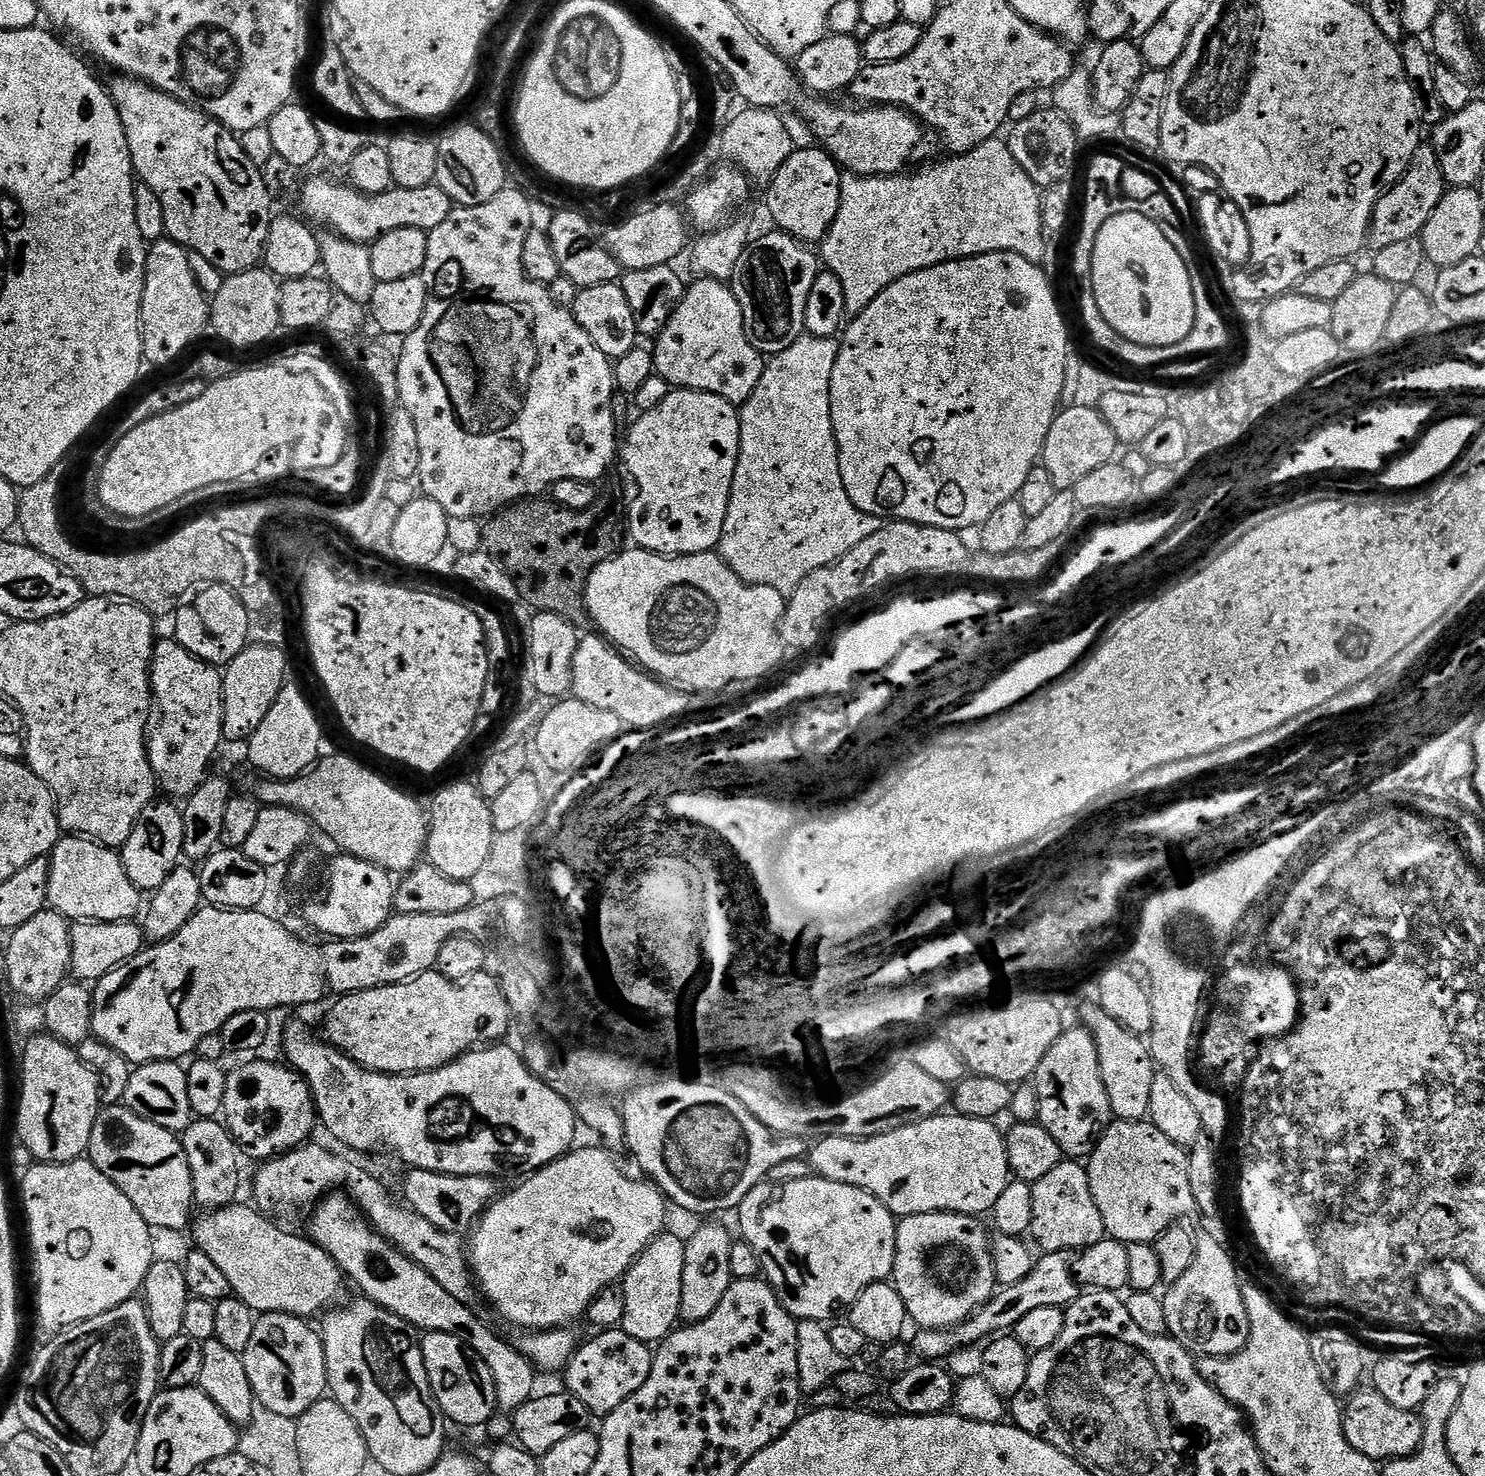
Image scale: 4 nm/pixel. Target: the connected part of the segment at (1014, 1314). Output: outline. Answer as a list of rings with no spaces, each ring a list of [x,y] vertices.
[[[1050,1252],[1041,1255],[1033,1263],[1032,1272],[1028,1277],[1017,1284],[1001,1287],[980,1311],[975,1312],[957,1328],[925,1328],[917,1331],[916,1341],[911,1341],[910,1344],[913,1353],[921,1361],[940,1362],[943,1361],[943,1356],[958,1351],[960,1347],[968,1348],[976,1343],[979,1345],[993,1334],[1004,1334],[1015,1329],[1016,1323],[1025,1314],[1030,1314],[1030,1310],[1038,1310],[1041,1306],[1058,1306],[1067,1309],[1068,1305],[1073,1304],[1082,1294],[1081,1285],[1076,1282],[1072,1266],[1073,1261],[1067,1252]]]

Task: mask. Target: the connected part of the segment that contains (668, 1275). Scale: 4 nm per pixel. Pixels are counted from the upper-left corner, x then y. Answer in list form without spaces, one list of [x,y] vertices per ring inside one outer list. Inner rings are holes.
[[[668,1235],[655,1236],[642,1255],[632,1263],[622,1281],[626,1294],[622,1331],[649,1346],[659,1345],[660,1341],[665,1340],[680,1320],[685,1241]]]

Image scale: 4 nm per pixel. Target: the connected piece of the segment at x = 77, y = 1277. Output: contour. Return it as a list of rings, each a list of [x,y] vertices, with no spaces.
[[[81,1158],[71,1160],[68,1164],[46,1164],[36,1162],[30,1174],[26,1175],[22,1181],[24,1188],[24,1212],[28,1215],[28,1236],[32,1239],[32,1260],[36,1263],[36,1316],[40,1319],[40,1324],[48,1332],[63,1333],[65,1328],[73,1328],[76,1324],[86,1322],[90,1318],[98,1318],[98,1314],[106,1314],[106,1310],[114,1310],[114,1306],[122,1306],[122,1302],[133,1299],[143,1289],[144,1279],[150,1270],[154,1253],[152,1253],[153,1229],[149,1228],[148,1223],[134,1210],[134,1202],[92,1165],[91,1160]]]

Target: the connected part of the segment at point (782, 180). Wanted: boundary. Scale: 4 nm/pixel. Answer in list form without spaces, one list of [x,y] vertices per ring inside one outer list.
[[[819,146],[797,147],[772,175],[768,188],[768,212],[779,231],[801,242],[823,241],[834,218],[838,218],[838,206],[842,198],[840,177],[842,169],[836,159]]]

